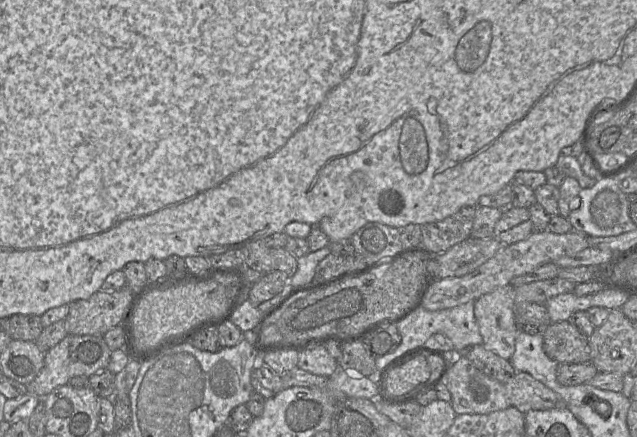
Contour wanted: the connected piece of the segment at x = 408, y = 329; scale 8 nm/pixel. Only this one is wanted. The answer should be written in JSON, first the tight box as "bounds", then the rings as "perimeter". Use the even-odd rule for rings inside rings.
{"bounds":[374,301,483,372],"perimeter":[[[469,301],[465,304],[444,310],[428,311],[420,307],[413,311],[406,318],[396,323],[398,332],[401,335],[401,342],[397,349],[391,354],[374,358],[377,372],[390,361],[412,350],[424,348],[424,343],[435,333],[444,334],[451,340],[456,356],[475,345],[481,345],[483,340],[474,314],[474,304],[475,301]]]}

